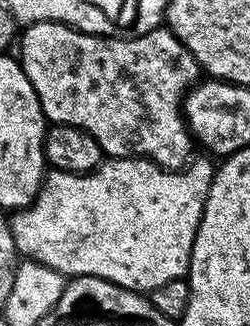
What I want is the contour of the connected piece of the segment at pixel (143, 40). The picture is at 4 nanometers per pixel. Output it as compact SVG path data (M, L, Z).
M32 22L24 30L27 31L24 34L22 31L17 42L17 47L19 46L17 58L23 67L25 76L29 76L29 84L33 84L33 92L37 92L37 100L41 104L43 116L48 123L76 126L89 132L89 136L93 136L93 140L97 140L97 144L101 144L103 153L108 159L147 158L165 170L182 170L188 162L192 161L193 135L190 128L187 127L186 118L183 117L183 100L191 91L192 86L200 81L201 71L193 52L189 52L189 48L185 48L185 44L181 44L181 40L177 40L177 36L172 30L160 28L134 36L108 36L106 34L87 34L83 30L75 30L71 26L67 26L64 22Z

